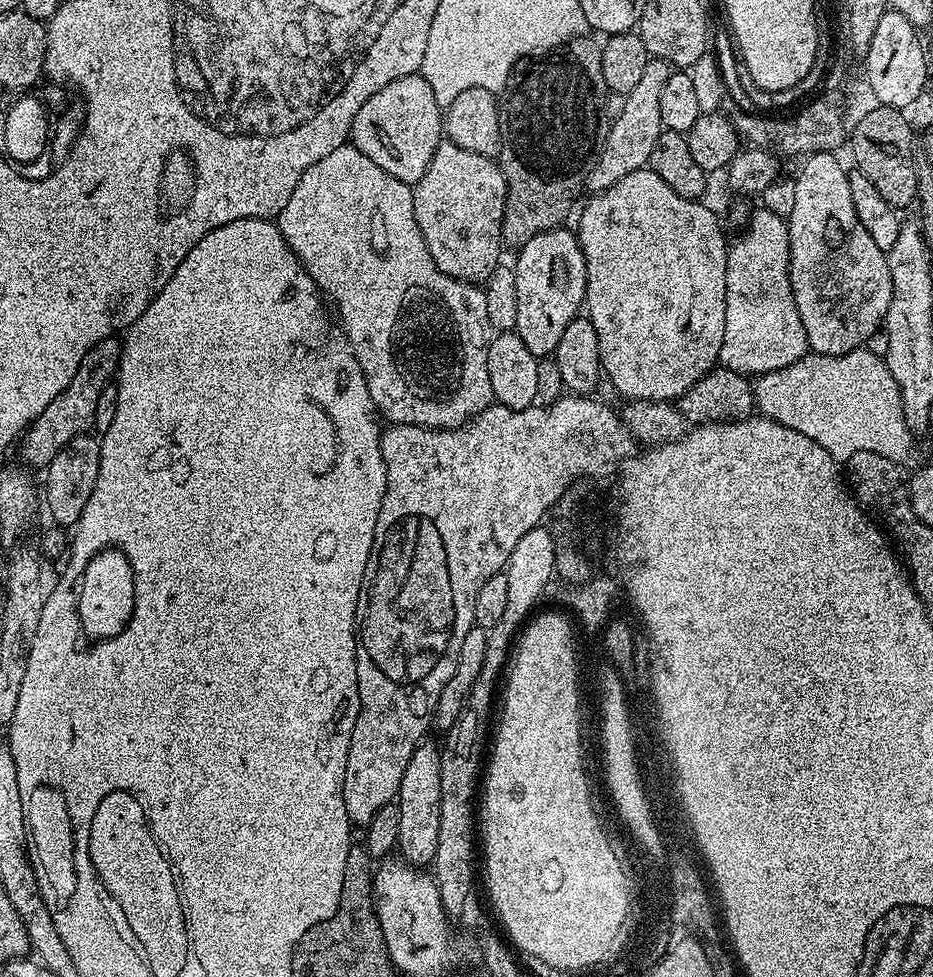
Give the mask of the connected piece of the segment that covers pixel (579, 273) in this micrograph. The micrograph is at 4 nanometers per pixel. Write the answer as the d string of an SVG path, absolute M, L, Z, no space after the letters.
M567 227L551 228L542 234L534 234L530 242L519 245L514 263L517 282L517 322L515 333L526 344L531 354L537 358L551 357L566 326L576 316L581 315L584 295L586 294L586 258L580 249L575 231L567 232Z

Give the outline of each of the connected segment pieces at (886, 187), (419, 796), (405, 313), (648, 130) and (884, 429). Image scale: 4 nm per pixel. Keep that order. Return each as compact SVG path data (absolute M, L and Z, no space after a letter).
M872 106L872 109L856 124L856 129L850 132L850 148L856 159L855 167L874 186L878 186L878 194L890 202L897 210L904 210L911 200L917 199L916 194L916 161L912 152L912 135L914 129L907 125L900 109Z
M422 742L410 754L406 772L398 795L400 813L402 814L398 829L398 852L403 859L417 866L433 863L438 845L439 811L441 809L441 761L440 744Z
M349 142L330 150L326 158L318 158L298 178L278 223L280 233L321 293L340 307L339 319L362 366L377 413L388 419L389 425L456 428L493 403L487 348L494 329L486 314L484 288L466 280L451 280L430 258L414 218L412 190L413 185L386 174Z
M648 59L646 70L634 90L624 95L626 103L623 113L607 125L606 135L600 145L600 155L596 157L596 165L588 175L586 188L589 193L604 192L614 186L614 182L626 178L626 174L634 174L634 170L648 167L654 142L658 142L658 134L662 131L662 114L658 110L658 102L662 99L662 86L666 86L669 71L670 65L665 60Z
M861 346L841 356L809 354L790 366L782 366L782 370L770 370L755 377L752 397L759 415L790 426L790 430L798 430L798 434L806 434L806 438L814 438L814 442L838 462L847 462L854 454L870 450L870 454L882 454L882 458L890 458L895 464L907 465L912 456L914 433L904 417L900 387L894 382L894 374L890 374L883 355L876 353L875 356L870 349Z

